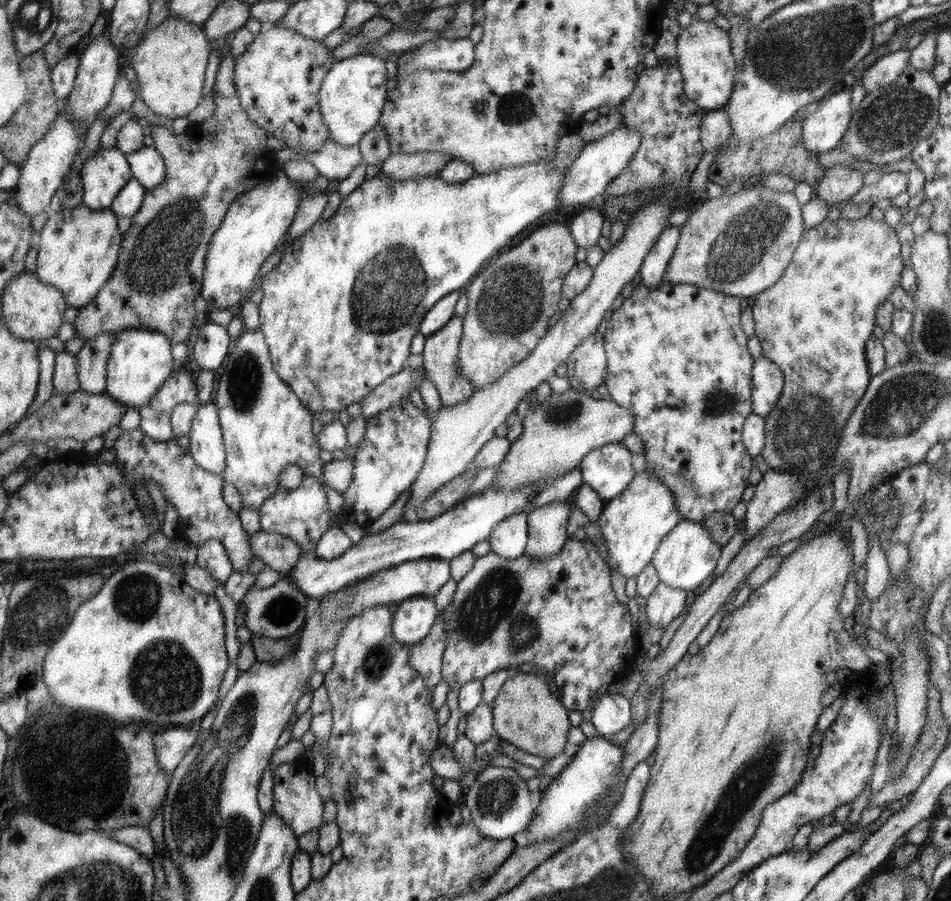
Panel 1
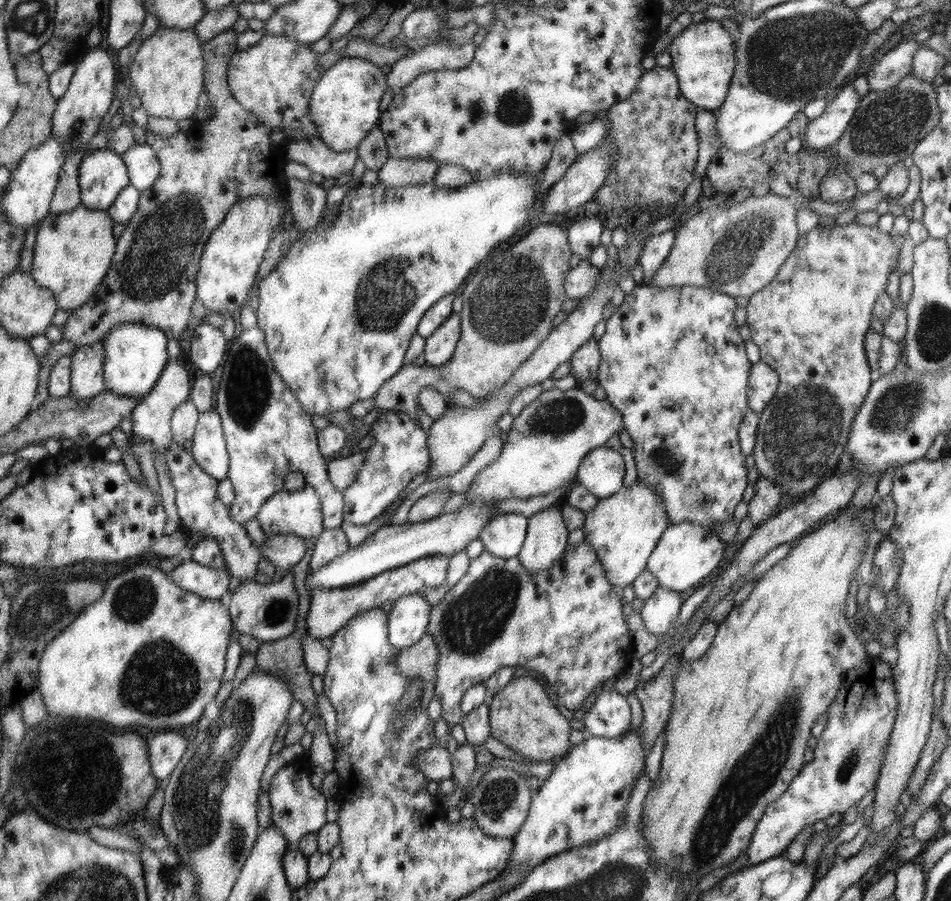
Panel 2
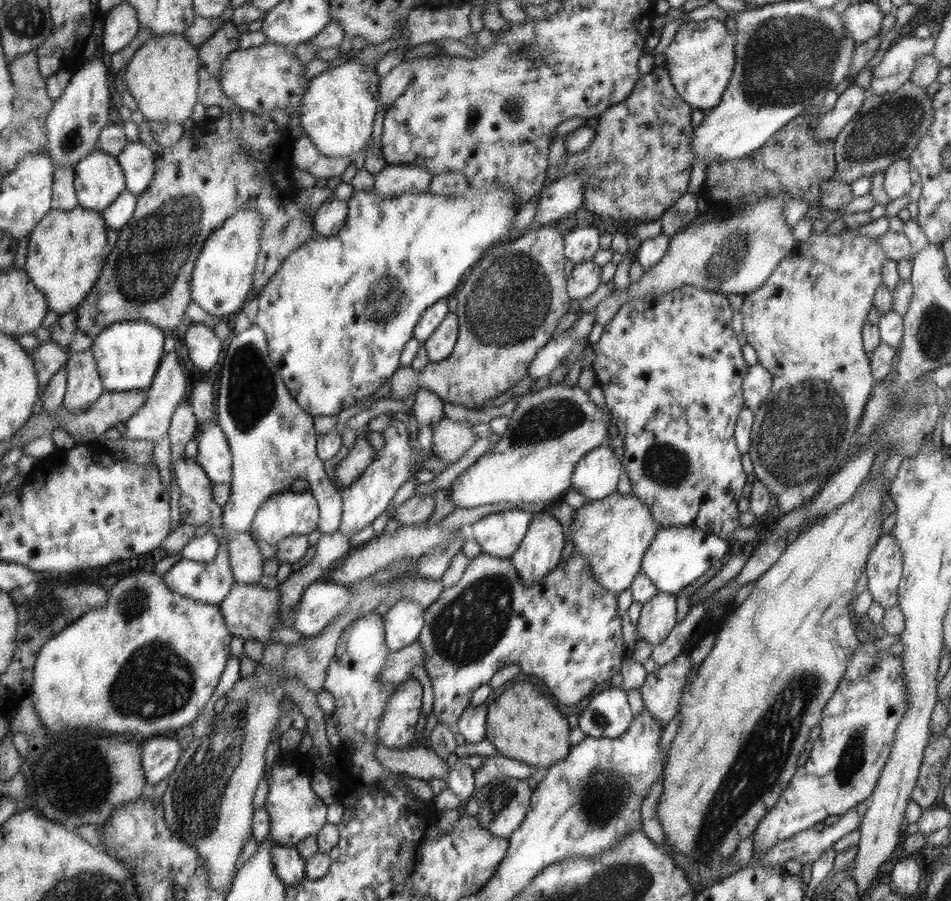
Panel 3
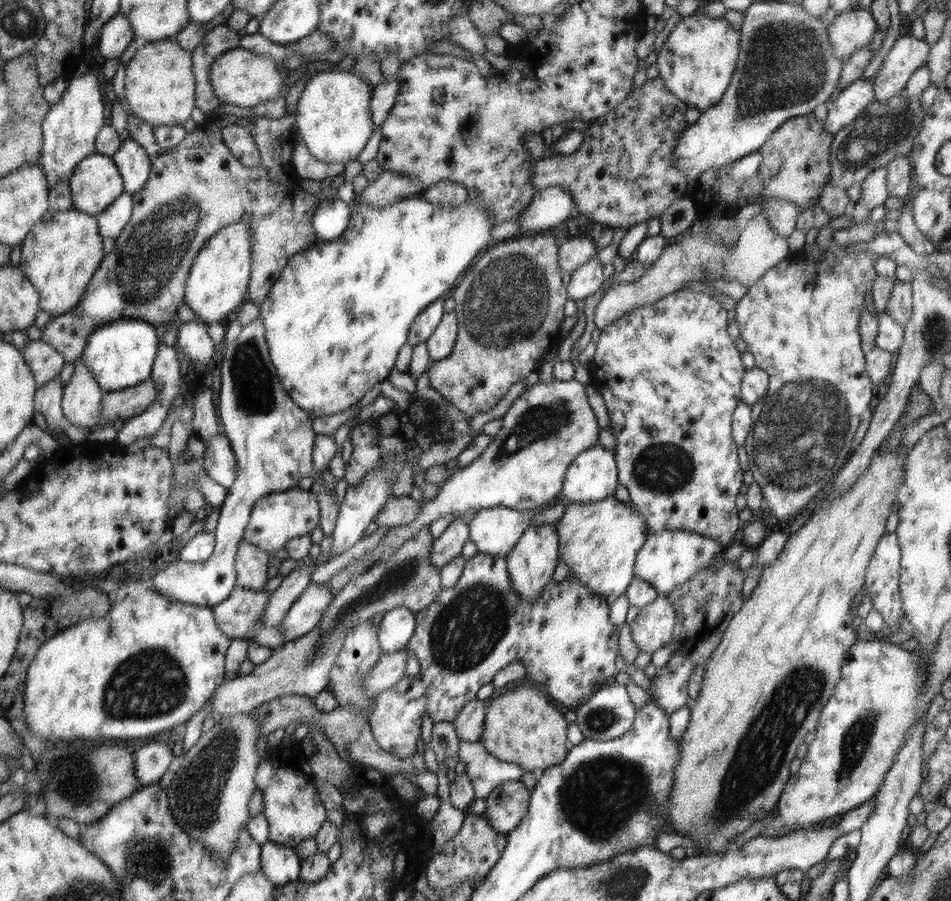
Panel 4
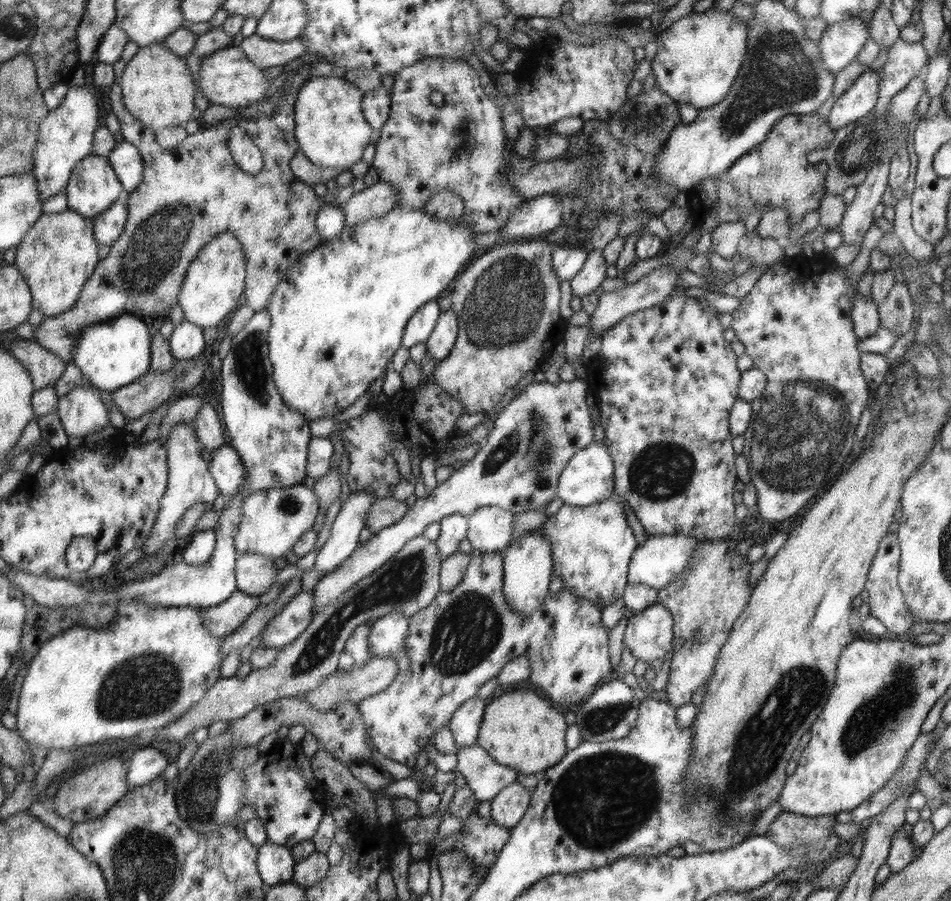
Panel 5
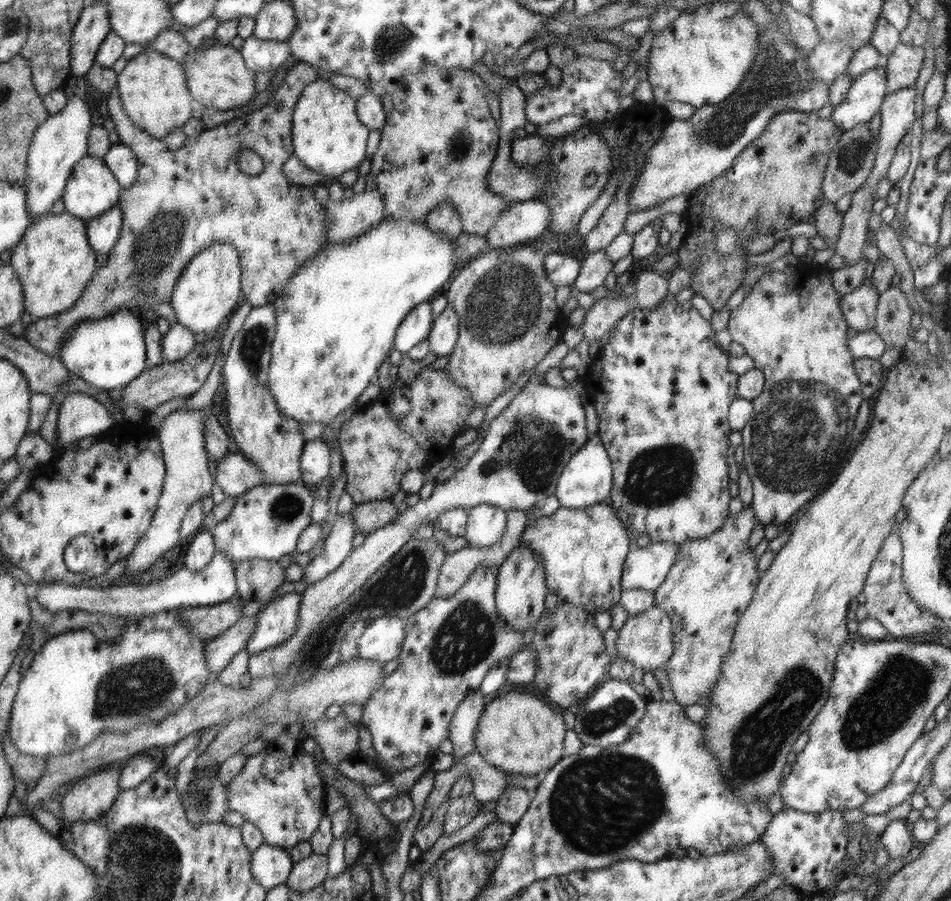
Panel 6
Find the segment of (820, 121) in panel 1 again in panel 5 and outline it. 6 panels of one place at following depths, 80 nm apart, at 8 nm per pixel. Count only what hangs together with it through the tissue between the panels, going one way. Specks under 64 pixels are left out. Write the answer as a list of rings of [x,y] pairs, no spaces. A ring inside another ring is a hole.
[[[868,68],[846,93],[836,99],[827,117],[828,124],[835,131],[848,126],[851,122],[858,122],[873,112],[880,87],[878,72],[879,70]]]

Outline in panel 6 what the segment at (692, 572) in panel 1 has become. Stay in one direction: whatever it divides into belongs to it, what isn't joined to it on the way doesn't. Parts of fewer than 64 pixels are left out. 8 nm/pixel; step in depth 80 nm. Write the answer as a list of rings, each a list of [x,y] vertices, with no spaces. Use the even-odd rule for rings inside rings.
[[[651,542],[648,547],[632,546],[626,561],[624,562],[624,572],[622,572],[620,586],[623,590],[646,590],[655,592],[655,590],[664,582],[670,568],[676,562],[678,556],[677,546],[673,542]]]

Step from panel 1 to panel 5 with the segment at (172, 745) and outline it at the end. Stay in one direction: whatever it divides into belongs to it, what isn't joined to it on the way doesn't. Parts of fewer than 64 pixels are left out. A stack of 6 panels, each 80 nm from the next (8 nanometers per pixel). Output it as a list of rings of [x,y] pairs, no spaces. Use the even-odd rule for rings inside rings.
[[[140,746],[128,756],[127,780],[130,788],[148,784],[168,766],[168,757],[158,749]]]

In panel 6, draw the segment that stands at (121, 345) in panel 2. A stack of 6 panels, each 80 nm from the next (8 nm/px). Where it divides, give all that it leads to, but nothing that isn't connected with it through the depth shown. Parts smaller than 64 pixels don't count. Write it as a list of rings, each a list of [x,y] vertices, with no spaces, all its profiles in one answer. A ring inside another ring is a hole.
[[[120,309],[109,313],[101,319],[90,319],[72,327],[68,337],[64,339],[63,347],[59,350],[59,359],[68,372],[76,374],[88,385],[96,386],[99,390],[112,392],[126,387],[134,379],[138,379],[142,371],[147,370],[148,362],[144,340],[144,328],[140,320],[130,314],[130,309]]]

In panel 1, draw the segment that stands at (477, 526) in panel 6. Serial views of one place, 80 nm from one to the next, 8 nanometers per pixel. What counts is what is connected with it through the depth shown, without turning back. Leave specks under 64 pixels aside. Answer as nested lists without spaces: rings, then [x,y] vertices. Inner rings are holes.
[[[524,512],[507,516],[489,534],[491,552],[508,560],[524,556],[528,529],[527,515]]]

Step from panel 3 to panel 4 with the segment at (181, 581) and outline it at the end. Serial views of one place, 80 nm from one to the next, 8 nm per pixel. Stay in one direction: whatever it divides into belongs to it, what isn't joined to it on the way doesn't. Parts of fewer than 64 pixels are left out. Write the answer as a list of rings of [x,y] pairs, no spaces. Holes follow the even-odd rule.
[[[262,317],[243,326],[238,338],[232,344],[226,346],[222,362],[220,364],[221,388],[218,396],[218,420],[221,432],[225,433],[231,442],[231,448],[235,452],[237,476],[236,482],[227,490],[228,496],[220,506],[219,519],[215,530],[215,549],[204,563],[188,563],[182,560],[172,562],[164,570],[156,572],[150,580],[151,586],[165,598],[175,598],[184,604],[196,604],[206,607],[215,607],[227,599],[238,585],[238,573],[235,569],[236,552],[239,551],[239,543],[246,534],[247,524],[251,520],[251,508],[256,505],[262,496],[270,492],[286,491],[300,485],[300,480],[312,478],[311,491],[316,493],[322,515],[319,518],[324,535],[331,535],[337,524],[339,508],[335,492],[330,493],[324,487],[322,472],[315,466],[315,439],[314,421],[304,409],[288,396],[286,389],[280,384],[278,372],[269,357],[269,348],[265,339],[265,326]]]

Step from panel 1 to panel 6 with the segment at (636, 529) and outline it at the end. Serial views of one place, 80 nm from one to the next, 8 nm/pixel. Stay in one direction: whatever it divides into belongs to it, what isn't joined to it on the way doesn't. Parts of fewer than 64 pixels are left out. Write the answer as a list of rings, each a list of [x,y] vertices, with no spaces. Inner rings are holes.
[[[610,501],[582,509],[560,507],[552,515],[540,514],[530,517],[525,531],[518,539],[518,546],[529,546],[544,565],[544,578],[547,590],[554,590],[559,602],[569,602],[572,606],[586,608],[591,614],[609,610],[619,602],[622,587],[620,586],[624,562],[631,550],[631,541],[626,527],[620,522]]]

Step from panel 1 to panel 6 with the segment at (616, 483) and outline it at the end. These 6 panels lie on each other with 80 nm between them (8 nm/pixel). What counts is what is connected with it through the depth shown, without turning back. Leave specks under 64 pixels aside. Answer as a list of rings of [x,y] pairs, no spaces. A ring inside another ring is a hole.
[[[590,434],[588,442],[572,456],[570,463],[559,476],[555,495],[564,508],[582,509],[608,502],[613,488],[612,461],[597,434]]]

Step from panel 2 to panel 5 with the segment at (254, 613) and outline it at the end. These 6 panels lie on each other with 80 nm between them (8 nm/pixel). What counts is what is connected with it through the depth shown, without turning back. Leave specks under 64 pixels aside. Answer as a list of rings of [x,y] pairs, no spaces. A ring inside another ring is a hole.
[[[237,590],[230,599],[226,599],[218,607],[208,607],[202,610],[207,628],[215,636],[225,637],[232,634],[243,620],[258,608],[259,597],[248,596]]]

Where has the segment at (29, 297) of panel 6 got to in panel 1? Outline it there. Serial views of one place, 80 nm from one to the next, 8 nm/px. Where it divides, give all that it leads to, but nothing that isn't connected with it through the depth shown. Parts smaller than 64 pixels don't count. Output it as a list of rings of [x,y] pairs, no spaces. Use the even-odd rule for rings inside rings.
[[[80,205],[73,209],[60,212],[47,209],[48,221],[40,232],[40,243],[37,255],[35,275],[44,284],[55,285],[63,291],[68,306],[79,309],[86,306],[102,290],[107,280],[111,278],[119,260],[119,252],[123,235],[118,231],[118,217],[111,209],[96,210]]]

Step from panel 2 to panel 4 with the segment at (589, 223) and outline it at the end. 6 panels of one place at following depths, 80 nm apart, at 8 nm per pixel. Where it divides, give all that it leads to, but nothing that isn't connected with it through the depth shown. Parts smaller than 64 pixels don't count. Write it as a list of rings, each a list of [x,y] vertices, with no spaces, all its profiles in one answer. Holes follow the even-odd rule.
[[[584,235],[568,239],[559,246],[559,265],[566,272],[574,272],[586,264],[598,252],[592,238]]]

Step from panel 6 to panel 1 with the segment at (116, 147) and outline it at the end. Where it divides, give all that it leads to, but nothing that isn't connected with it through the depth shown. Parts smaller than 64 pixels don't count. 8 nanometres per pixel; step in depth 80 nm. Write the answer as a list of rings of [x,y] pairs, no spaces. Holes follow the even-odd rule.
[[[144,146],[126,155],[132,176],[144,189],[157,187],[164,180],[166,165],[154,146]]]

